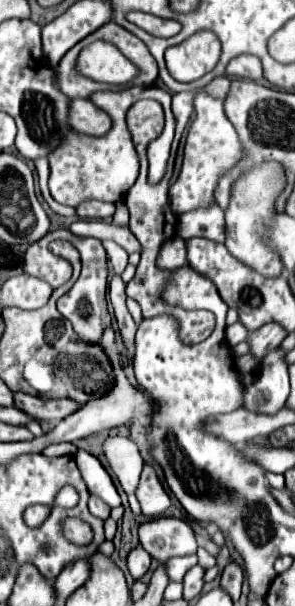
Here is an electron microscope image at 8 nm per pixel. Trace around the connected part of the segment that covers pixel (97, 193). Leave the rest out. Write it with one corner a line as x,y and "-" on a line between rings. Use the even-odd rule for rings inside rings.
129,87
123,91
95,91
89,95
89,101
93,101
95,107
101,107
101,111
107,111
107,115
113,121
113,127
103,137
89,137
81,135
79,131
69,131
71,135
65,137
65,143
53,151
53,157
49,157
51,175
49,175
49,191
53,199
61,205
77,207
83,201
99,199
99,201
119,201
125,197
127,189
135,183
139,175
139,159
131,141
131,135
127,131
125,115
129,107
139,99
155,99
161,103
165,111
165,133
169,133
169,139
173,141
175,133
175,119
171,113
171,95
161,87

